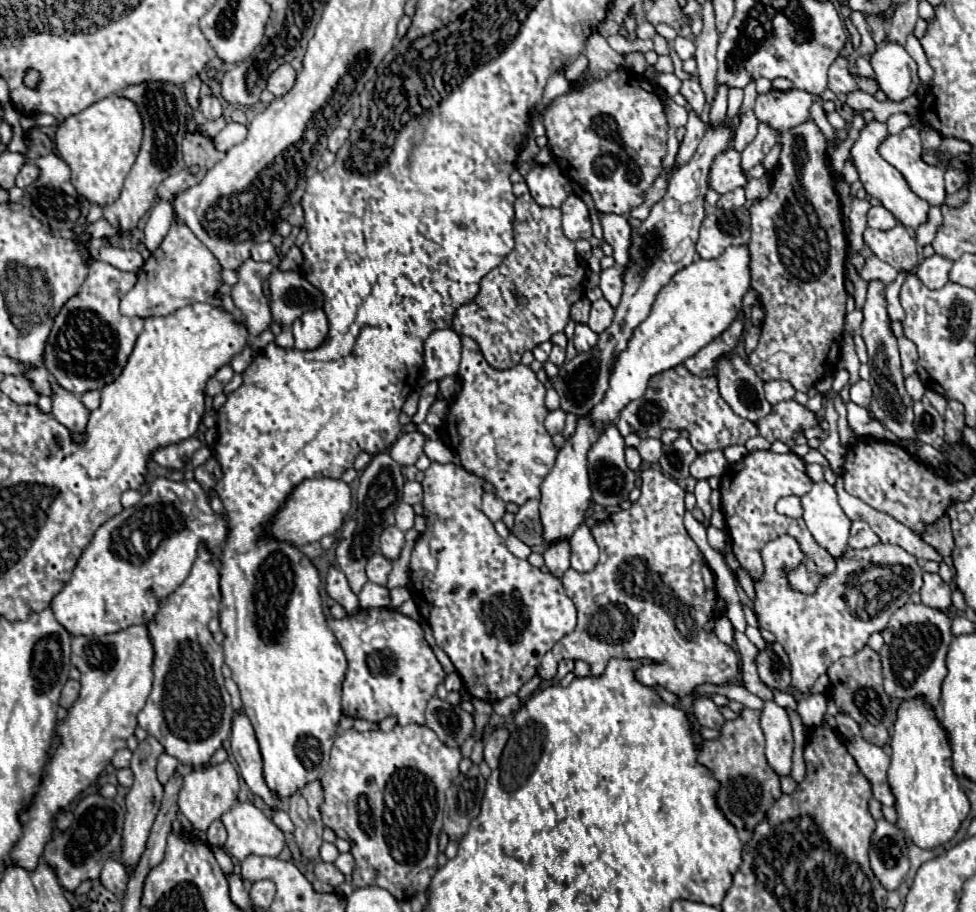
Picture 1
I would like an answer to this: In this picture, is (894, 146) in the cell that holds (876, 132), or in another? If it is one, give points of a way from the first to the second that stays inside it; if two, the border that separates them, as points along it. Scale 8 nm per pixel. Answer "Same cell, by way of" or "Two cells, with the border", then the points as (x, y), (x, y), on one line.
Two cells, with the border (890, 134), (878, 146), (879, 155), (893, 165), (893, 167), (896, 167), (907, 180), (909, 187), (932, 206)

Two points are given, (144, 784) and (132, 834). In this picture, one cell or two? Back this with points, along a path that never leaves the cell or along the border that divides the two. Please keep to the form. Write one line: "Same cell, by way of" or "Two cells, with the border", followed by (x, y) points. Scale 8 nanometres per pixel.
Same cell, by way of (139, 809)

